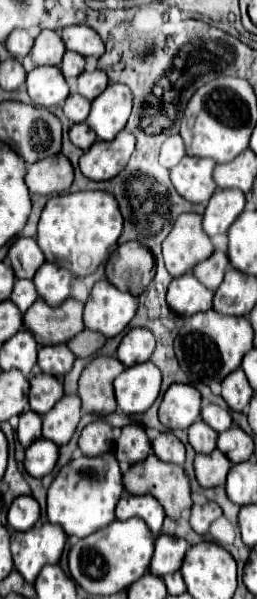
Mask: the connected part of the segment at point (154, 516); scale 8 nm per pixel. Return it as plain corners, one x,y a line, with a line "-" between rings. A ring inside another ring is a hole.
125,491
117,503
117,519
125,521
131,517
139,517
147,523
147,527
151,529
153,535
159,535
163,519
165,519
165,511
159,505
159,501
151,495
131,495
129,491

